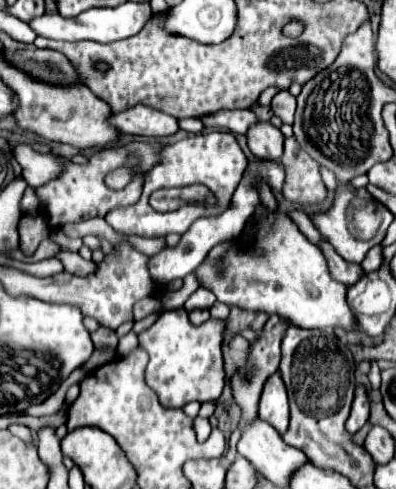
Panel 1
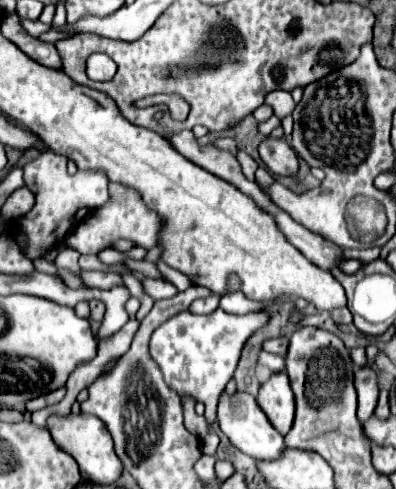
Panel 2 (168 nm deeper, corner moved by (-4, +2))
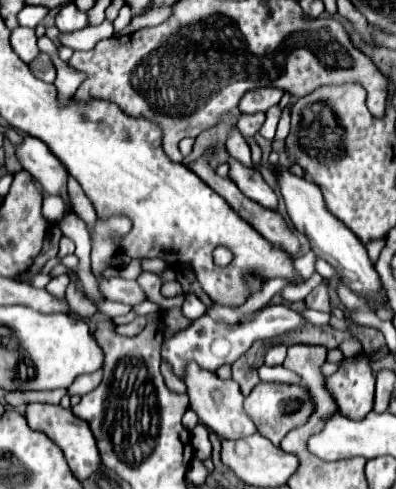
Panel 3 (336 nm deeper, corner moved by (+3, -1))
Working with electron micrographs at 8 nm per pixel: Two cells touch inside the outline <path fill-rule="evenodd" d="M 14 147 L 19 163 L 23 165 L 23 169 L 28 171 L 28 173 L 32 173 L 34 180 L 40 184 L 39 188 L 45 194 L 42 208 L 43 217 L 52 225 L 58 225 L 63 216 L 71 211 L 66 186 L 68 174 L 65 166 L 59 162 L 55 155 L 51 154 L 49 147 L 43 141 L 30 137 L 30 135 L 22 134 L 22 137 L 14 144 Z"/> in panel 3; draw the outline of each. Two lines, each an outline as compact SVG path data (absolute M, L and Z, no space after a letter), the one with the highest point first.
M22 134L14 147L19 163L28 173L32 173L42 192L49 196L62 196L64 201L69 203L67 170L59 159L51 154L49 147L43 141L27 134Z
M45 195L43 200L43 217L52 223L58 225L67 212L71 211L68 201L64 201L62 196Z

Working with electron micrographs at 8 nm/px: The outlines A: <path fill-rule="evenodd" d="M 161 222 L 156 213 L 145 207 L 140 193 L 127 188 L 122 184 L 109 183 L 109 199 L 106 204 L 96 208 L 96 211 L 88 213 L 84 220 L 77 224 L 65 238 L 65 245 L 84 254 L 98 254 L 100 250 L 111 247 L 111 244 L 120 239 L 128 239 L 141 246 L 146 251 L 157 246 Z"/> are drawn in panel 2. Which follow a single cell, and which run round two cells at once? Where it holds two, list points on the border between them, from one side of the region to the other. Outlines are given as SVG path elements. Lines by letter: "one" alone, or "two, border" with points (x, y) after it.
A: one

